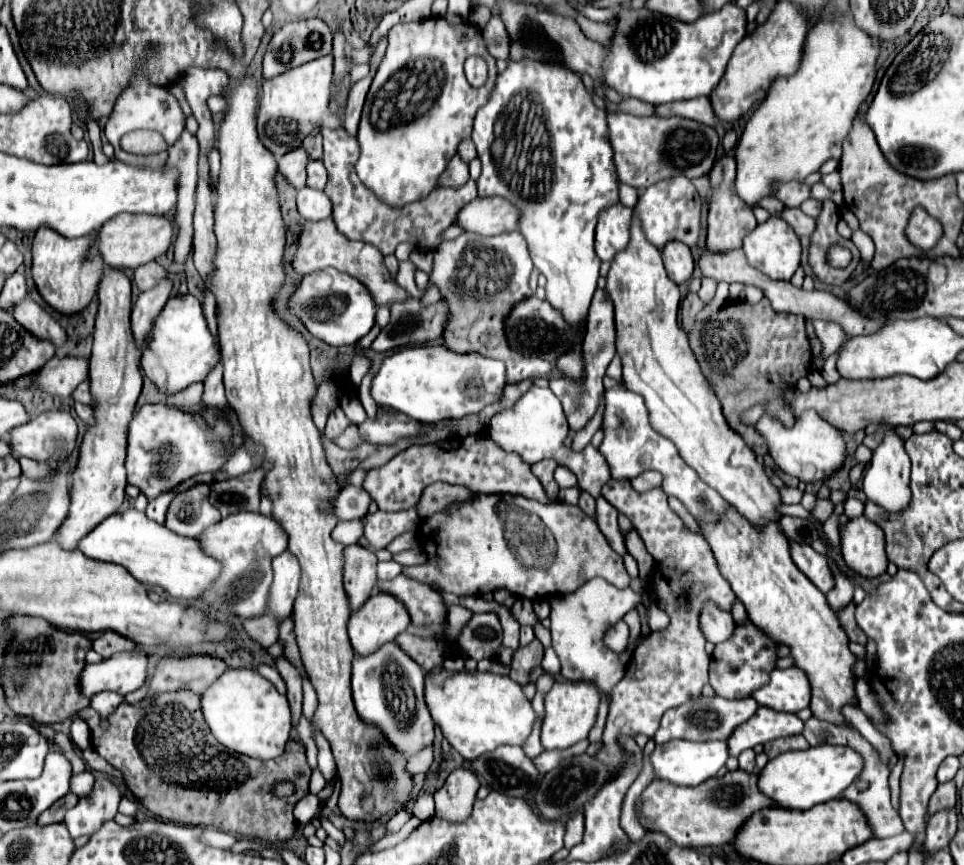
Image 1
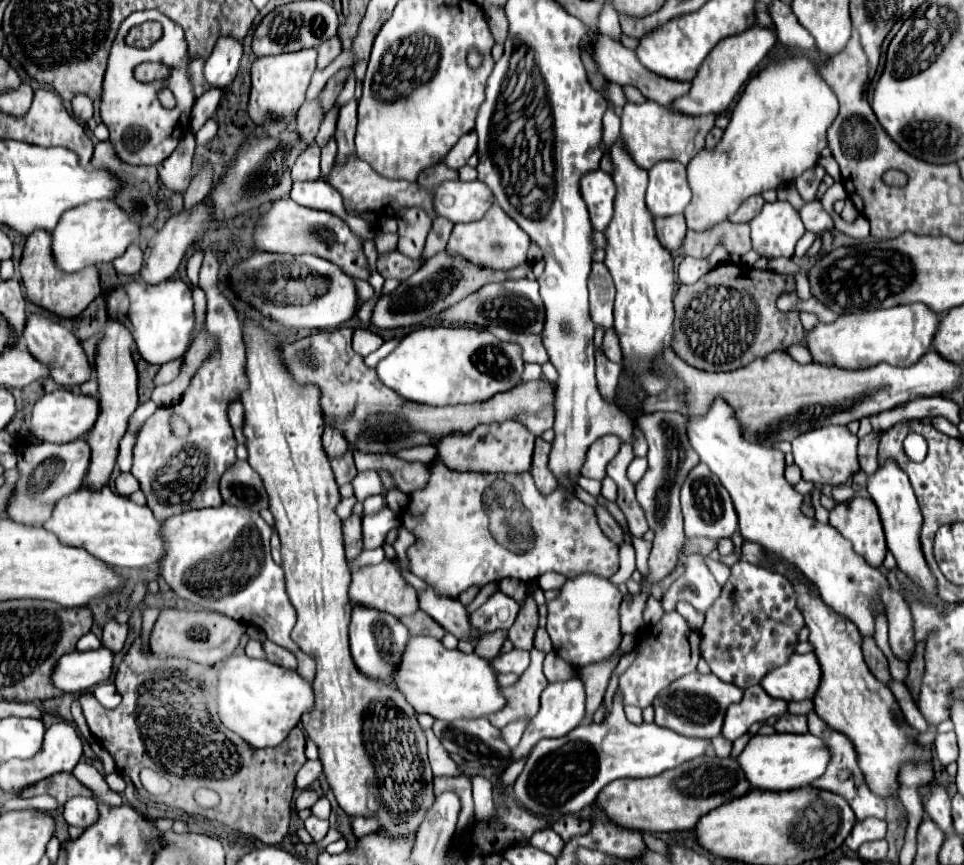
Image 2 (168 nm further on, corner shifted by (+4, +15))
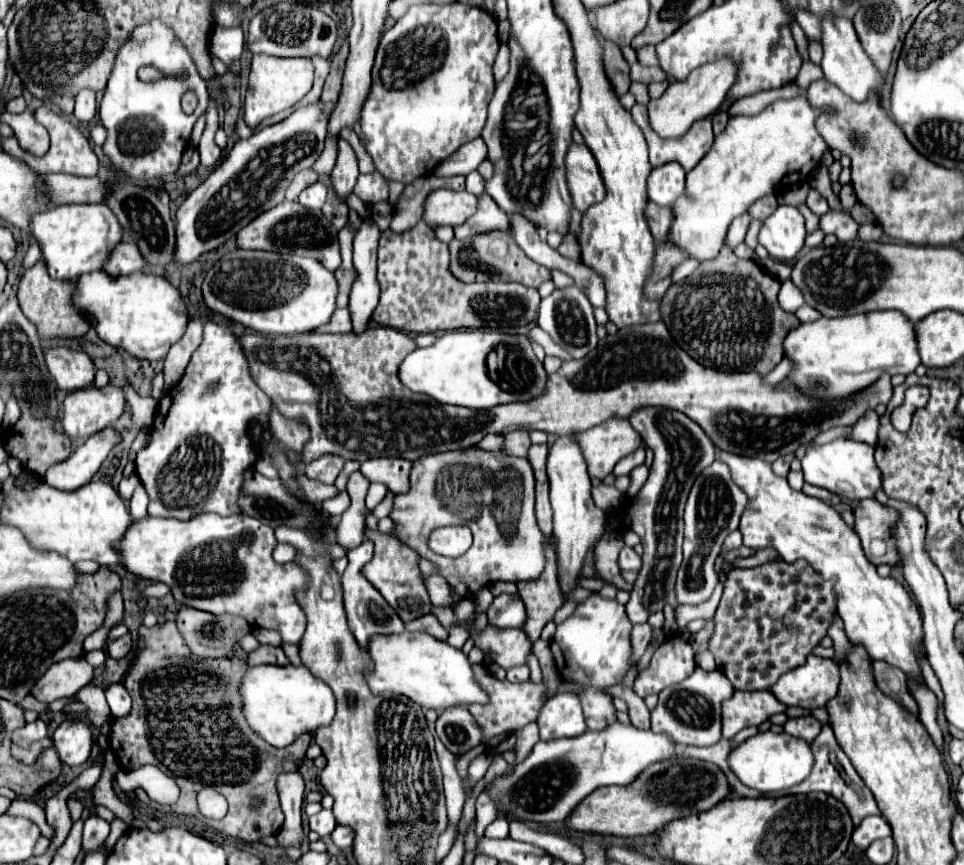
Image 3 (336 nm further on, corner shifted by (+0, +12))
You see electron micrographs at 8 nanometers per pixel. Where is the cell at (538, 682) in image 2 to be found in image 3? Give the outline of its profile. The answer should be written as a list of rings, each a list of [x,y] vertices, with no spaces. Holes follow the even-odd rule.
[[[473,663],[473,671],[475,671],[475,681],[483,687],[483,691],[487,691],[489,703],[485,705],[471,705],[467,707],[469,713],[475,717],[475,721],[479,723],[481,731],[483,731],[483,743],[487,745],[489,739],[493,739],[495,735],[507,735],[513,731],[523,729],[527,723],[535,721],[539,715],[539,709],[543,707],[543,683],[541,685],[533,685],[531,681],[525,683],[501,683],[499,679],[495,679],[483,663]]]

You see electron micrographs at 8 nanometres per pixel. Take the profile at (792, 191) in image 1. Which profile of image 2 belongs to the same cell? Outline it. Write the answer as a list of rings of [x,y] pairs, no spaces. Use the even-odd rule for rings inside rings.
[[[813,166],[813,168],[809,168],[807,172],[803,172],[801,176],[797,176],[797,178],[793,180],[795,188],[799,190],[799,194],[801,194],[801,198],[803,198],[805,202],[815,200],[815,192],[817,192],[817,186],[819,186],[819,182],[823,180],[823,176],[825,176],[825,168]]]

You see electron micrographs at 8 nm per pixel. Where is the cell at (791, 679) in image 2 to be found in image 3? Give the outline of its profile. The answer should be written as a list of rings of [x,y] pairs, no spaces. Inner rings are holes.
[[[809,655],[801,667],[791,669],[771,687],[771,693],[787,707],[817,709],[839,691],[839,665],[833,659]]]

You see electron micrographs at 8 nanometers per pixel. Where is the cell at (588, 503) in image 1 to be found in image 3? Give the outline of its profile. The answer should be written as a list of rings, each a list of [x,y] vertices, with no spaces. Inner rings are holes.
[[[625,547],[621,549],[619,553],[619,567],[623,571],[639,571],[641,567],[641,557],[631,549],[631,547]]]

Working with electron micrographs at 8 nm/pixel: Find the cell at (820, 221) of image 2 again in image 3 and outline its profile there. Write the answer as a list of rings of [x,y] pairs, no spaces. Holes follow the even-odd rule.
[[[829,211],[827,215],[821,217],[821,229],[825,233],[833,233],[837,235],[839,241],[851,241],[857,239],[857,231],[859,231],[859,223],[851,219],[849,213],[837,213],[837,211]]]

